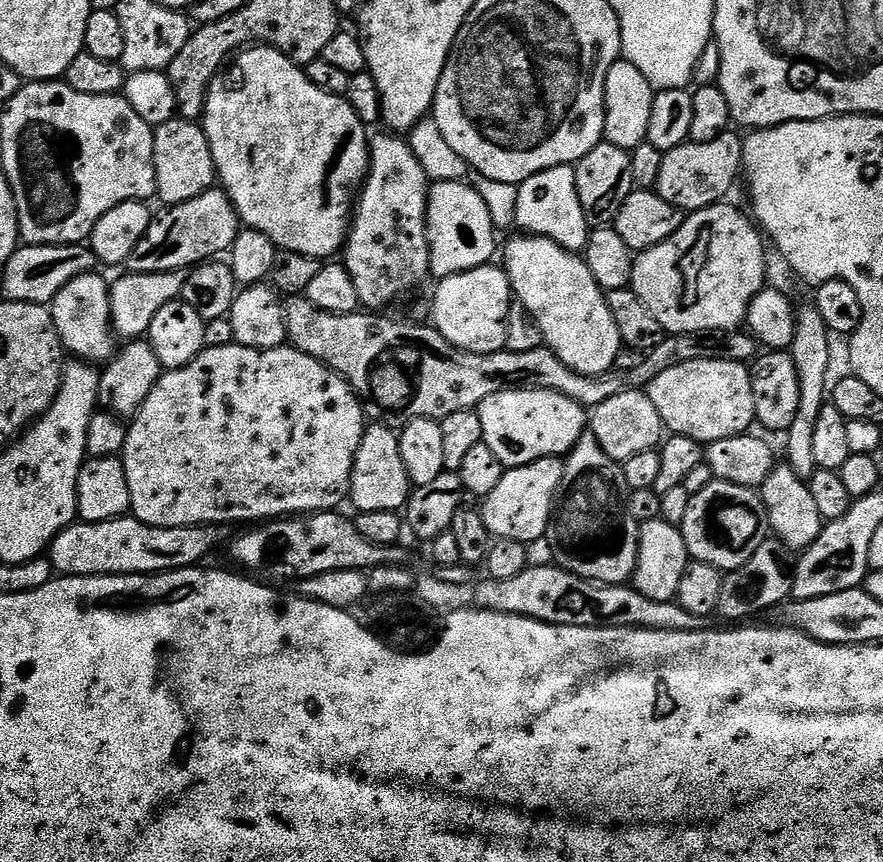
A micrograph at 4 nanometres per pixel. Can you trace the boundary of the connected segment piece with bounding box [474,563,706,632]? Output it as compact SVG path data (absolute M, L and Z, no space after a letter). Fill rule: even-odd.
M555 563L529 567L515 578L481 579L475 585L475 607L485 612L501 612L534 618L558 626L587 628L649 628L671 632L703 632L705 617L682 610L675 600L654 602L627 584L603 584L557 568Z

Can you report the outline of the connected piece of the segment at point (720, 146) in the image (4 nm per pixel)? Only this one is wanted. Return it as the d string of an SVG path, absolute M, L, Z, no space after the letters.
M726 131L714 138L714 142L689 142L664 153L654 191L684 214L721 203L727 197L724 195L735 186L736 179L741 179L744 166L744 142L734 132Z

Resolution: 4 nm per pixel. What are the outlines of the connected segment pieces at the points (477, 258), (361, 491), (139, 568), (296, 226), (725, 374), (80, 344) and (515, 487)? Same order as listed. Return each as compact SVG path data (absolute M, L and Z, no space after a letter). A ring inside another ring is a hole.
M455 180L454 182L435 182L428 190L428 245L430 246L430 273L433 277L443 278L453 276L454 274L462 274L466 270L474 270L480 268L483 264L489 263L493 259L492 255L497 255L498 244L496 248L497 233L490 222L490 210L486 210L486 202L482 202L482 194L478 194L478 190L473 188L471 183Z
M372 423L365 427L364 437L356 451L356 461L352 467L350 504L356 507L357 513L373 512L374 510L400 512L407 505L410 495L406 466L402 466L400 437L395 431L391 432L388 429L391 427L387 423Z
M129 514L119 520L93 524L73 522L52 539L46 555L60 576L151 576L175 568L197 567L229 536L229 529L219 524L163 528L150 526Z
M249 46L243 49L209 84L208 97L204 103L202 127L210 142L210 154L214 158L219 183L236 207L236 213L240 215L240 222L244 228L253 228L266 234L266 238L276 243L277 249L286 252L332 258L335 257L332 256L335 252L337 255L343 249L344 242L348 239L348 229L354 211L354 193L361 187L364 177L368 174L368 145L370 143L369 133L364 133L367 132L366 125L358 118L358 114L354 114L354 110L345 97L326 94L326 90L318 90L318 86L310 82L307 71L290 58L286 58L286 54L282 54L278 49Z
M721 360L686 362L658 374L646 391L669 433L689 436L705 446L722 438L745 435L756 419L754 386L748 364Z
M95 271L70 278L70 282L58 290L50 305L54 326L65 353L85 362L107 362L118 348L117 337L110 327L110 284L100 275L99 271Z
M558 456L507 469L498 487L482 500L480 513L488 533L497 540L514 538L514 542L527 545L547 537L548 521L552 519L552 505L556 503L563 473L564 461Z

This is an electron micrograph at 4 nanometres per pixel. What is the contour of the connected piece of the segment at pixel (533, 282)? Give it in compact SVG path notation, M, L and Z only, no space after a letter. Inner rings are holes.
M516 235L520 236L505 248L503 245L502 267L508 273L513 297L542 330L545 345L578 374L593 376L612 371L622 347L618 326L614 326L607 295L594 282L585 257L566 251L545 236Z

